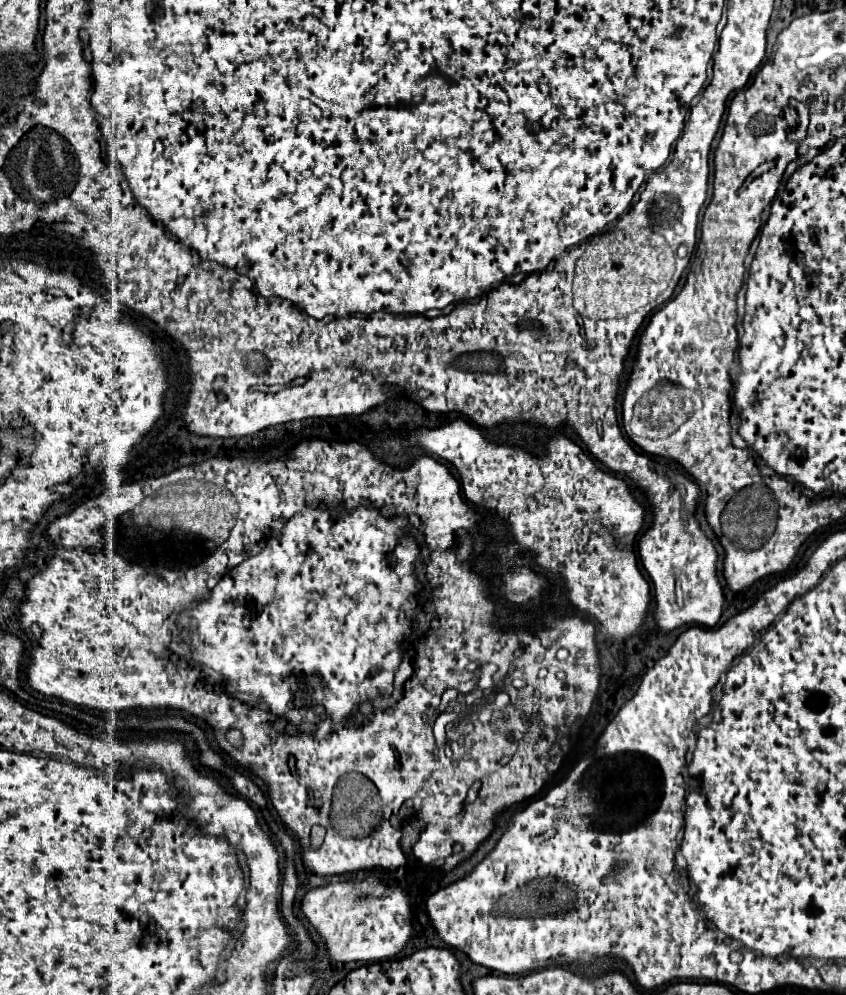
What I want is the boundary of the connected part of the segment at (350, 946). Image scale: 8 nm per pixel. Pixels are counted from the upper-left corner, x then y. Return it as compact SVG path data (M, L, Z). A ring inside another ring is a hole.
M346 878L310 890L300 904L304 918L324 940L334 962L370 962L396 956L412 936L408 896L398 886L386 886L368 878Z

